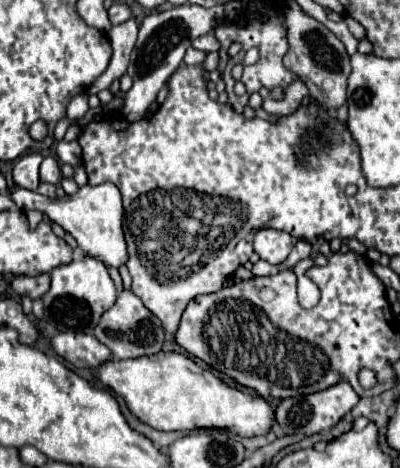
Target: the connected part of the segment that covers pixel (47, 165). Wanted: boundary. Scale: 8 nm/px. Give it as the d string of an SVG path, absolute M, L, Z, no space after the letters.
M44 158L40 164L40 180L42 182L50 182L50 184L58 184L62 180L62 172L60 172L60 164L56 158Z

